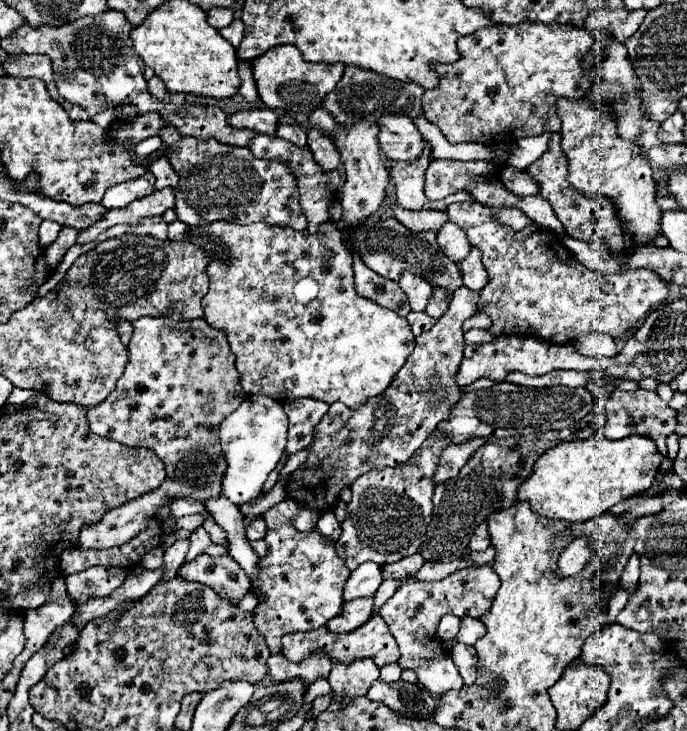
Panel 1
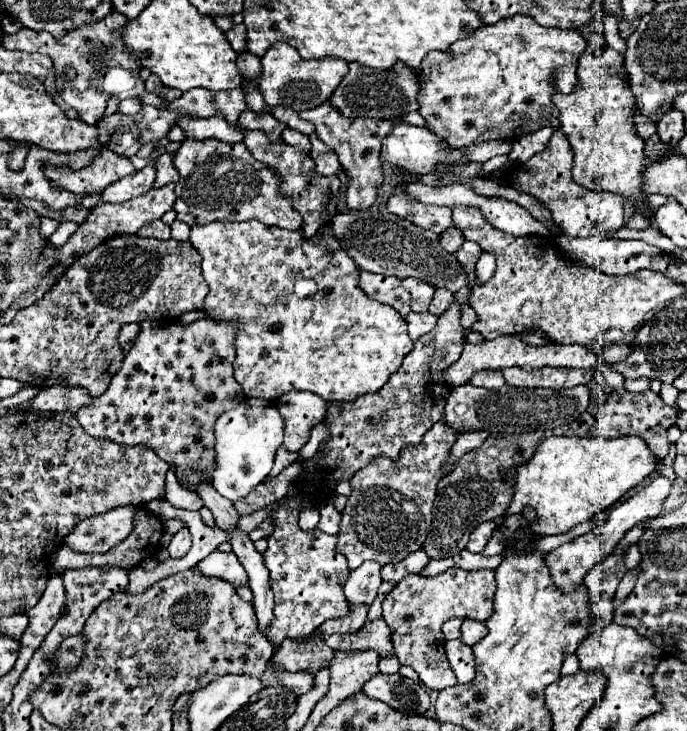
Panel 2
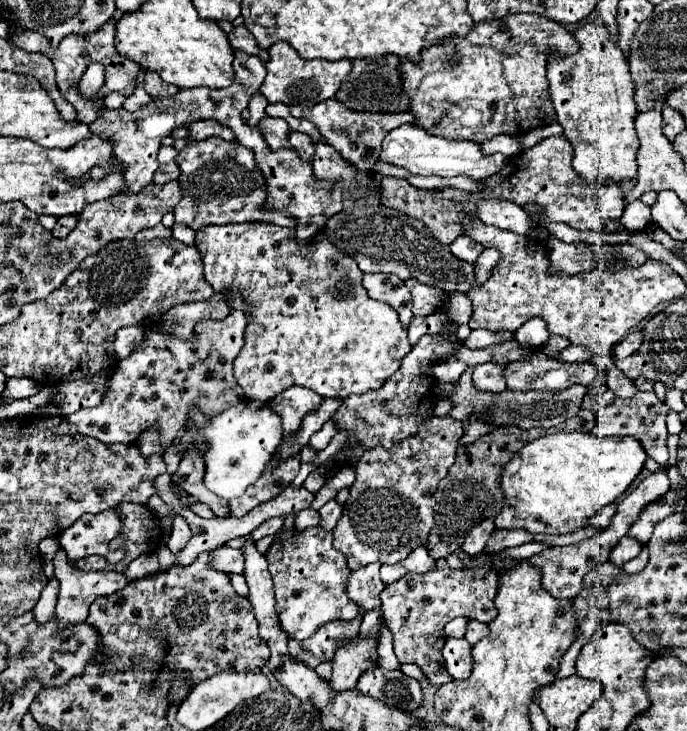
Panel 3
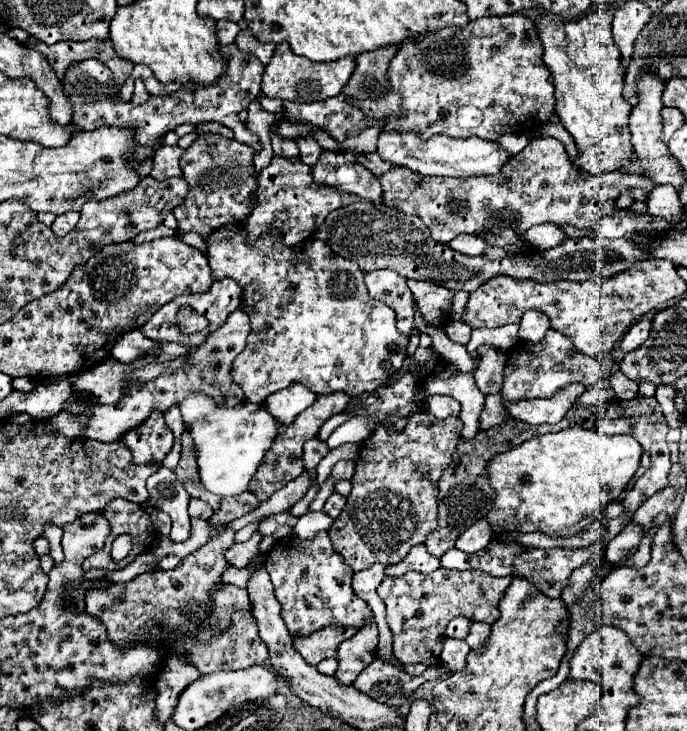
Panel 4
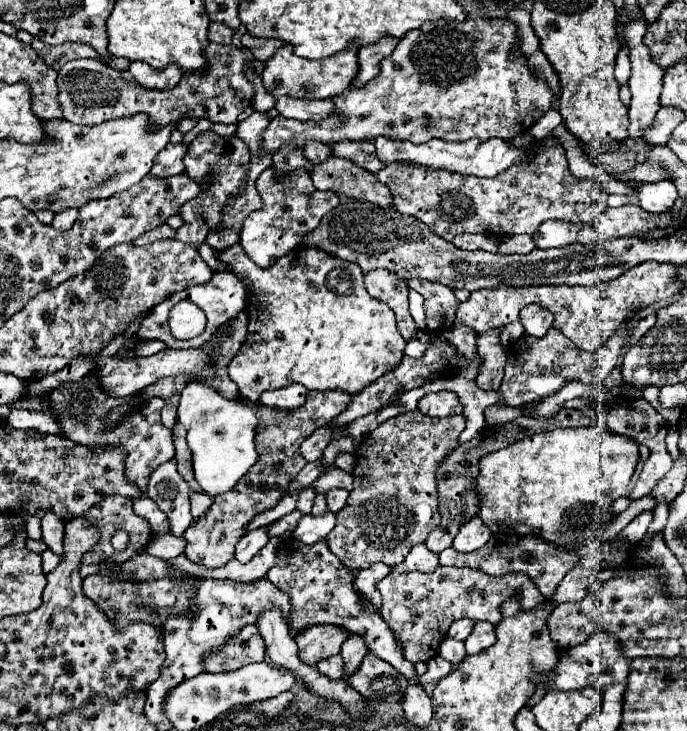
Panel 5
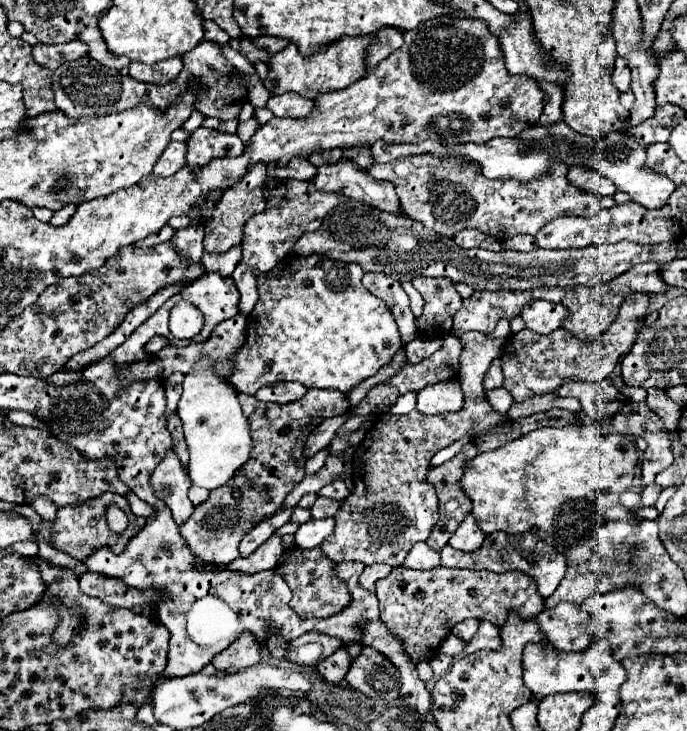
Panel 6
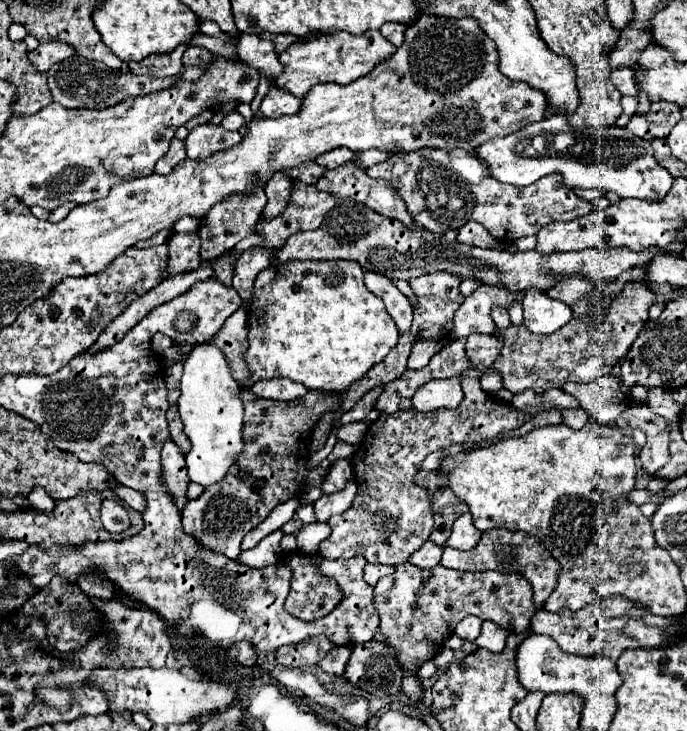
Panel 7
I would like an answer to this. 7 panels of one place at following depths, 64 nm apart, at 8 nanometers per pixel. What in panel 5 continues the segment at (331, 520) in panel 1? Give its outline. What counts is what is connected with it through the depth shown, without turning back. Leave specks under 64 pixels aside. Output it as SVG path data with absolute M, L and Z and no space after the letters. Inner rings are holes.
M332 488L326 492L326 500L328 500L328 508L330 512L338 512L344 504L346 504L346 498L348 498L348 490L344 488Z

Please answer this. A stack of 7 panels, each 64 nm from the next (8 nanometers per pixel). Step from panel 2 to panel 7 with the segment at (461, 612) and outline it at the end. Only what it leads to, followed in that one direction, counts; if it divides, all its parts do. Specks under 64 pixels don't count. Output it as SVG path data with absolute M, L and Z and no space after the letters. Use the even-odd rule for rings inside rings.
M400 564L396 566L396 572L390 576L384 576L374 586L374 608L380 616L380 632L396 652L398 664L404 672L416 674L418 668L432 660L438 650L444 646L448 636L454 634L456 624L468 616L480 616L482 620L496 622L502 628L508 628L516 634L524 634L530 628L530 618L534 616L532 608L532 586L528 580L520 578L520 574L498 574L498 572L460 572L460 570L448 570L444 566L436 566L432 570L416 568L414 564Z

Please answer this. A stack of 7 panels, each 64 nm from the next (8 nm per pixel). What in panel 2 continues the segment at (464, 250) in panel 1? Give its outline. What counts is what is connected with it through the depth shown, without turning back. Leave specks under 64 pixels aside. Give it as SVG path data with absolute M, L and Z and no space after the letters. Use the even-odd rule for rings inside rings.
M450 228L448 232L444 232L444 236L440 236L440 244L448 250L448 252L456 252L456 248L462 244L464 236L458 228Z

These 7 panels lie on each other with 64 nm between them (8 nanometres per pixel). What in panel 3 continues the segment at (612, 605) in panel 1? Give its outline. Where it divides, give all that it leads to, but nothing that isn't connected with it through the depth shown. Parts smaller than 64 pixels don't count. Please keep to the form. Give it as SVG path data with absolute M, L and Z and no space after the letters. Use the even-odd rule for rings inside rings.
M643 545L640 554L636 558L627 562L623 566L623 570L628 575L641 572L645 568L646 564L648 563L648 559L649 559L649 549L646 545Z

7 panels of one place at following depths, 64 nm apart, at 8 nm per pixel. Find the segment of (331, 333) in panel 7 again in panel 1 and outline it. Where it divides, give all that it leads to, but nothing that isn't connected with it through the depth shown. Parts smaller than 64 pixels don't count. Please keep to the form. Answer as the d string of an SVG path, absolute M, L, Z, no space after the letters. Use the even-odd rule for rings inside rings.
M226 220L208 224L208 226L192 226L190 228L190 242L194 246L198 246L200 250L204 250L210 256L210 264L206 268L206 272L210 274L210 290L202 300L204 306L204 320L208 324L214 324L214 328L220 328L226 332L230 348L236 356L236 368L240 372L240 384L246 390L246 394L264 394L270 396L274 400L286 400L286 398L316 398L322 400L326 404L332 402L344 402L348 408L358 408L358 404L362 404L366 398L376 396L380 392L384 392L392 378L396 376L396 372L404 366L408 354L414 350L414 336L410 332L408 320L398 316L396 312L360 296L354 288L354 272L352 272L352 254L348 254L344 242L342 242L342 234L336 228L334 222L322 224L318 228L318 234L308 234L304 232L296 232L292 228L280 228L280 226L268 226L264 222L256 222L256 224L232 224ZM218 250L228 252L226 260L220 260Z

